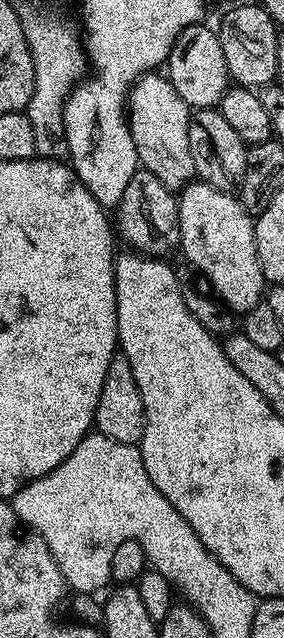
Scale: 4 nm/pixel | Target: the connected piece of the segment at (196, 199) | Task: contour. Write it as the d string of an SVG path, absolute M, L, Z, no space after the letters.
M191 181L182 188L180 194L177 196L178 200L178 216L180 217L180 237L182 242L180 244L181 254L186 254L186 259L211 283L213 294L217 298L221 299L227 307L230 308L231 312L234 313L245 313L251 311L257 303L263 302L264 299L264 280L262 278L262 270L260 269L260 261L258 260L258 254L256 253L256 237L254 236L254 219L252 218L246 206L242 204L241 198L237 194L231 193L230 191L221 191L216 189L212 185L201 181Z

